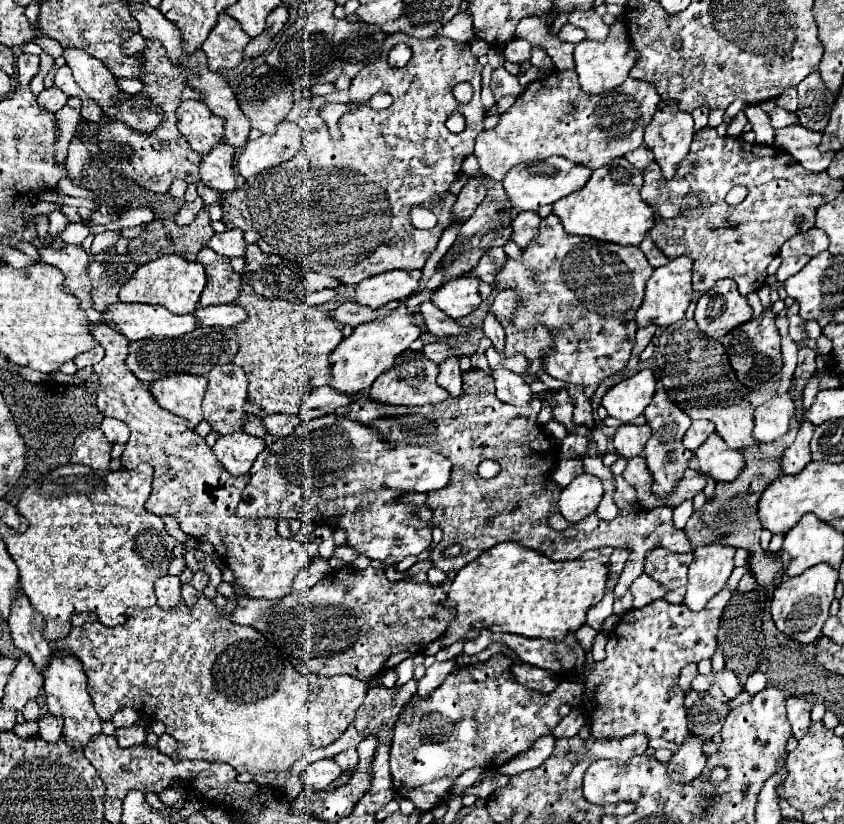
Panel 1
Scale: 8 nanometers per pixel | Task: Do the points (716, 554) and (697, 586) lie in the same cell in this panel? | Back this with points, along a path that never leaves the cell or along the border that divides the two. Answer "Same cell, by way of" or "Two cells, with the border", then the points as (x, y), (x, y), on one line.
Same cell, by way of (708, 571)

